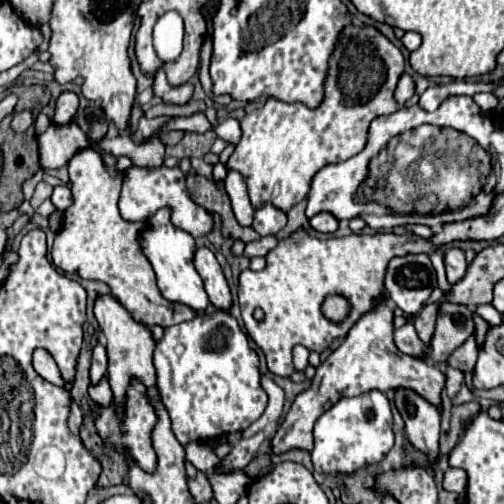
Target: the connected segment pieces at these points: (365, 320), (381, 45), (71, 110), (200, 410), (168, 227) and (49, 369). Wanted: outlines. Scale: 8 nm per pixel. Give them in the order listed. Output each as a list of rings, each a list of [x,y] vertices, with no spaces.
[[[383,295],[373,309],[369,309],[361,319],[349,329],[345,341],[329,355],[325,363],[317,367],[317,373],[311,381],[311,387],[305,389],[297,399],[293,401],[285,421],[281,423],[279,431],[271,439],[275,453],[285,453],[293,447],[299,449],[313,449],[313,425],[317,417],[321,417],[329,407],[333,407],[341,397],[355,397],[365,391],[387,391],[397,387],[407,387],[417,391],[421,397],[425,397],[435,407],[441,407],[441,391],[445,387],[445,373],[435,367],[427,365],[423,359],[409,357],[401,351],[397,351],[393,343],[393,309],[389,305],[389,297]]]
[[[359,29],[353,33],[353,37],[365,37],[365,39],[371,39],[377,47],[375,55],[383,59],[385,67],[387,67],[387,75],[385,75],[385,81],[383,85],[377,89],[377,93],[365,101],[365,103],[359,103],[359,105],[353,105],[349,107],[341,95],[341,91],[337,89],[337,71],[339,71],[339,41],[341,37],[337,39],[337,45],[329,57],[329,67],[327,67],[327,79],[325,79],[325,97],[323,101],[319,103],[319,107],[311,109],[311,107],[305,107],[303,103],[283,103],[279,99],[273,99],[269,97],[265,101],[265,105],[261,109],[255,109],[253,113],[245,115],[241,119],[241,141],[237,143],[235,147],[235,153],[231,155],[229,159],[229,169],[237,169],[243,177],[245,177],[245,183],[247,183],[247,189],[249,189],[249,197],[251,197],[251,205],[253,207],[261,207],[263,203],[271,203],[275,205],[277,209],[281,211],[289,211],[293,205],[297,205],[299,201],[303,201],[309,193],[309,185],[311,185],[311,179],[313,175],[329,165],[329,163],[339,163],[339,161],[347,161],[349,157],[357,155],[365,143],[367,143],[367,129],[369,129],[369,123],[379,117],[379,115],[387,115],[387,113],[393,113],[397,111],[397,103],[393,99],[393,91],[395,91],[395,85],[399,81],[399,77],[403,75],[405,71],[405,59],[403,59],[403,53],[399,47],[390,42],[385,35],[381,35],[377,29]]]
[[[61,93],[61,97],[57,99],[57,109],[55,109],[55,123],[65,125],[73,119],[75,111],[79,107],[79,99],[75,93]]]
[[[227,311],[201,313],[191,321],[165,329],[163,339],[155,347],[155,369],[157,387],[171,417],[171,429],[181,445],[187,445],[189,441],[205,443],[219,435],[243,431],[259,419],[267,407],[267,393],[259,383],[259,357],[249,347],[247,335]]]
[[[169,207],[159,209],[149,219],[149,229],[141,237],[141,245],[143,245],[145,257],[151,261],[153,269],[157,273],[157,285],[161,289],[161,295],[167,301],[183,303],[183,305],[191,307],[193,311],[205,311],[207,305],[209,305],[209,299],[207,299],[207,293],[203,289],[203,281],[193,267],[193,255],[195,255],[195,249],[197,249],[195,239],[189,233],[173,227]]]
[[[36,349],[34,351],[33,367],[45,381],[55,383],[55,385],[63,385],[63,379],[61,379],[61,373],[57,369],[57,363],[53,361],[53,357],[45,349]]]

